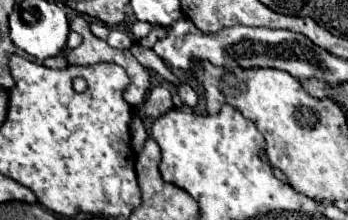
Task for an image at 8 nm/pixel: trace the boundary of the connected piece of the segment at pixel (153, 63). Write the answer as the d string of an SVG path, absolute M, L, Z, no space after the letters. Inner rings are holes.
M134 43L132 47L130 47L130 53L144 65L144 67L148 67L148 69L154 69L160 77L164 77L166 81L172 81L172 83L180 83L178 81L178 77L164 65L164 61L152 51L152 49L144 49L144 47L140 47L138 43Z

